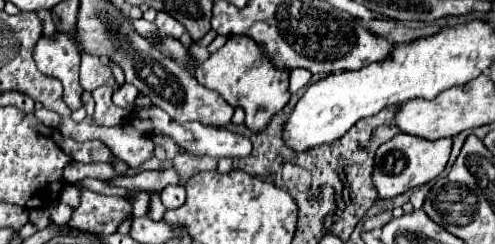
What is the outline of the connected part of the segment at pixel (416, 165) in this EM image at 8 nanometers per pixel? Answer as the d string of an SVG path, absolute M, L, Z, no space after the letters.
M399 133L395 135L391 141L383 143L377 149L375 155L375 173L373 173L373 183L377 187L377 193L381 199L387 197L395 197L401 195L413 187L425 185L431 179L435 179L447 165L449 155L451 155L451 139L437 139L437 141L429 141L429 139L421 139L409 133Z

